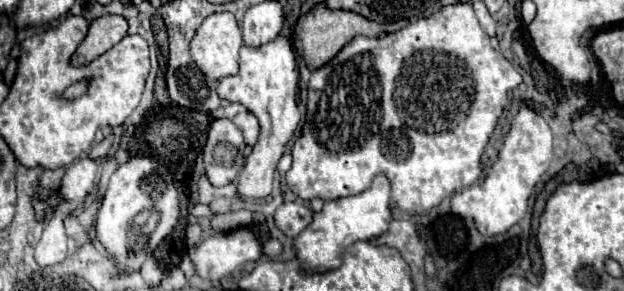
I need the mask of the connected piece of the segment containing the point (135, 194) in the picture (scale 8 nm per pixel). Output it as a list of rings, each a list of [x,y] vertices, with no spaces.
[[[133,156],[125,164],[121,164],[107,186],[103,204],[99,208],[99,218],[97,218],[97,240],[103,244],[103,248],[111,254],[111,258],[125,270],[137,270],[145,262],[147,256],[155,252],[155,248],[161,244],[163,238],[167,238],[177,224],[179,218],[179,196],[177,188],[173,184],[173,174],[169,168],[153,156]]]

